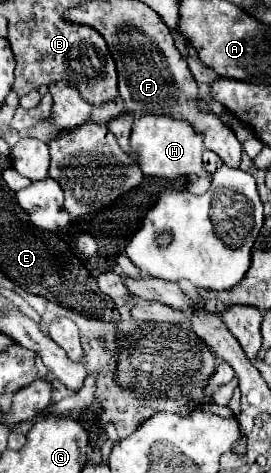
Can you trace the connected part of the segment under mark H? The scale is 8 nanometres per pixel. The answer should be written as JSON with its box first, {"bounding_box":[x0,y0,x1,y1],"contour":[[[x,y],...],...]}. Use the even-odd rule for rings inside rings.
{"bounding_box":[129,115,212,179],"contour":[[[155,115],[139,117],[133,123],[129,145],[131,151],[137,155],[137,165],[145,175],[165,177],[165,179],[177,179],[181,175],[197,175],[212,179],[212,174],[207,173],[201,163],[201,153],[205,151],[203,139],[193,131],[189,123],[167,117],[155,117]]]}

